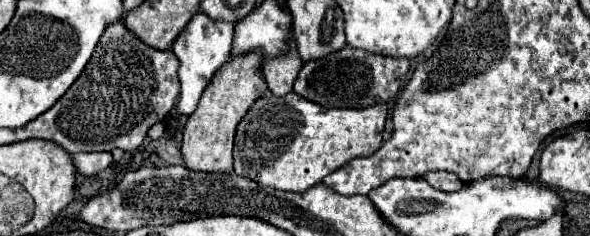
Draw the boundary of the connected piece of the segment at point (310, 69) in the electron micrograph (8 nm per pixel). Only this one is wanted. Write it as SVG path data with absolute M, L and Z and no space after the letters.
M345 46L337 54L307 62L295 80L295 92L325 108L367 108L397 96L405 86L407 72L407 58L389 58Z

